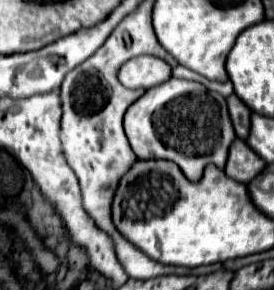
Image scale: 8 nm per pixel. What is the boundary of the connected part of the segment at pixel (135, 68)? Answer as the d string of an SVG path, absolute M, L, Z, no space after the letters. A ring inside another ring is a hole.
M137 56L119 70L119 80L127 88L149 90L171 78L171 66L157 56Z

